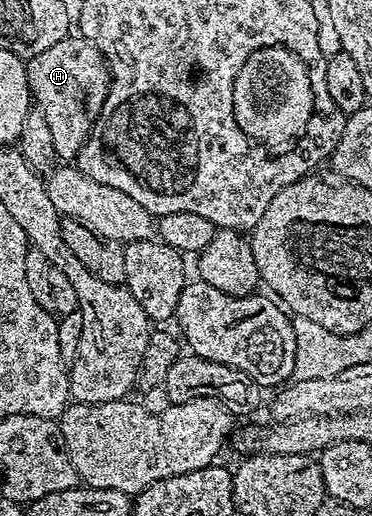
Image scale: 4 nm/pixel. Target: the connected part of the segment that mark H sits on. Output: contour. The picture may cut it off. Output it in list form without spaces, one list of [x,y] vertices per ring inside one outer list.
[[[69,35],[42,51],[42,55],[31,58],[27,71],[31,96],[46,115],[57,158],[64,163],[75,162],[112,86],[112,74],[108,72],[104,56],[86,38]]]

